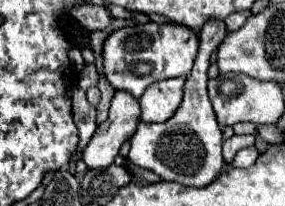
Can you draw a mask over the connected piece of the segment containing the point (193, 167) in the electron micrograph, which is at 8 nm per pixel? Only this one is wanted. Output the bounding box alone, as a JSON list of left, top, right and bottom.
[129,22,227,186]

